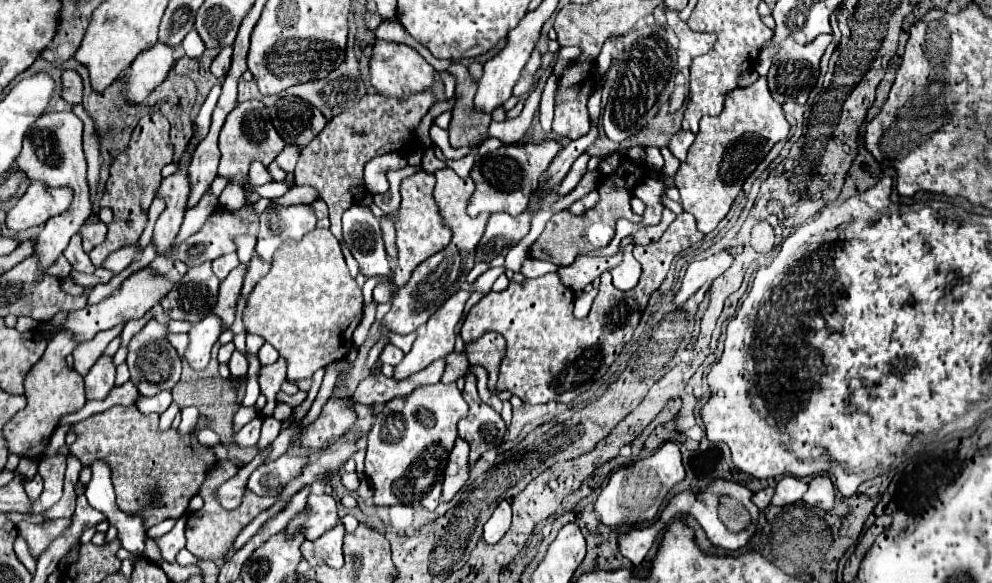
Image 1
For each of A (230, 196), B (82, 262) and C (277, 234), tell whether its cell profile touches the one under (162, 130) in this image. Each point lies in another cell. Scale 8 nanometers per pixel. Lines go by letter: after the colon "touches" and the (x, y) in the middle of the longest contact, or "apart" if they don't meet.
A: apart
B: touches (90, 260)
C: apart

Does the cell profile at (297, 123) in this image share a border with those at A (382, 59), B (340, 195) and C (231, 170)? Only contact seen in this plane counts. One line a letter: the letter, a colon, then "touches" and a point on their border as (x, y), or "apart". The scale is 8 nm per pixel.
A: apart
B: touches (315, 137)
C: touches (276, 129)

